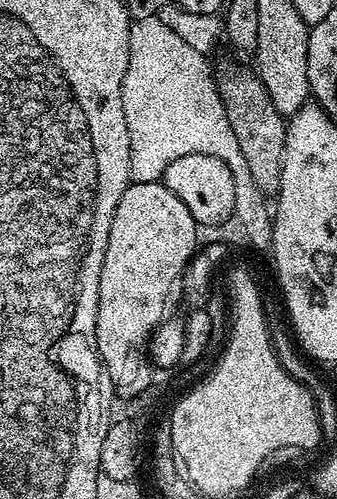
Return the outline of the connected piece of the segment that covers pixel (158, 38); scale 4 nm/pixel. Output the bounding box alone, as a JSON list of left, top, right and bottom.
[121,16,252,196]

